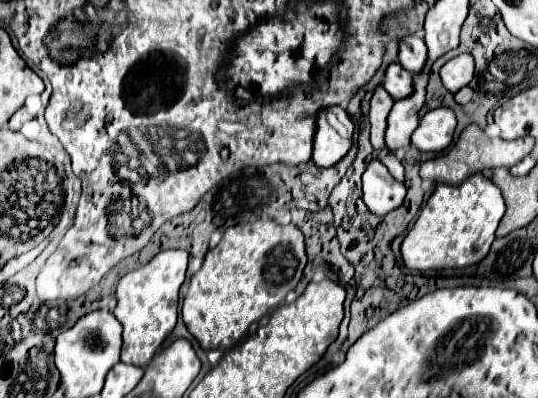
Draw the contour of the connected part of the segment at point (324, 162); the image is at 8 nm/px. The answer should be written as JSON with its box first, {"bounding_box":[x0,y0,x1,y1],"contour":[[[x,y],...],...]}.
{"bounding_box":[313,106,353,168],"contour":[[[341,106],[331,108],[331,112],[335,112],[337,120],[343,124],[343,134],[327,124],[323,112],[317,114],[315,138],[313,138],[313,162],[321,168],[329,168],[333,164],[337,164],[351,148],[351,136],[353,136],[351,118],[347,116],[347,112]]]}

